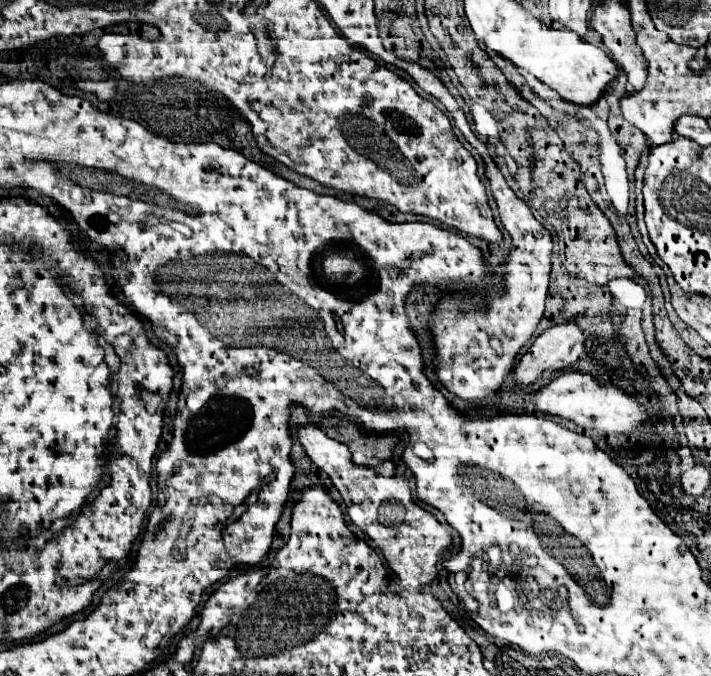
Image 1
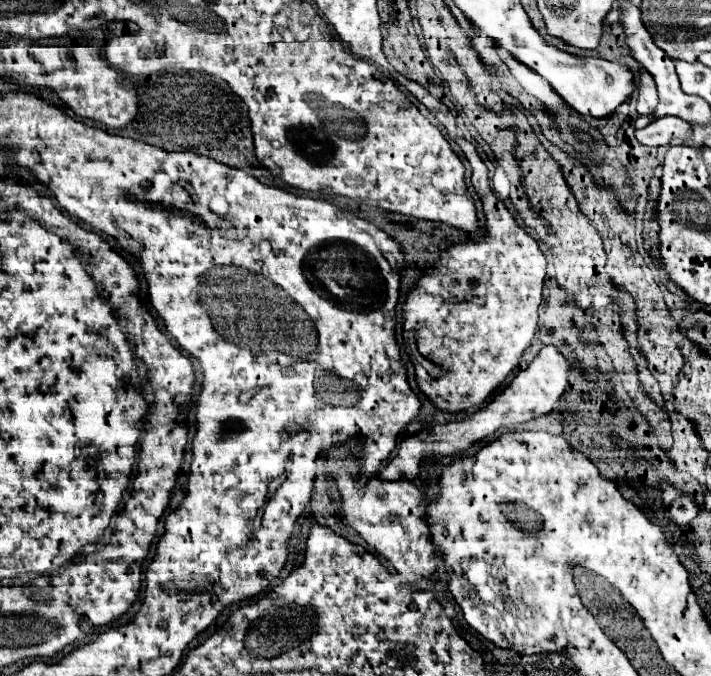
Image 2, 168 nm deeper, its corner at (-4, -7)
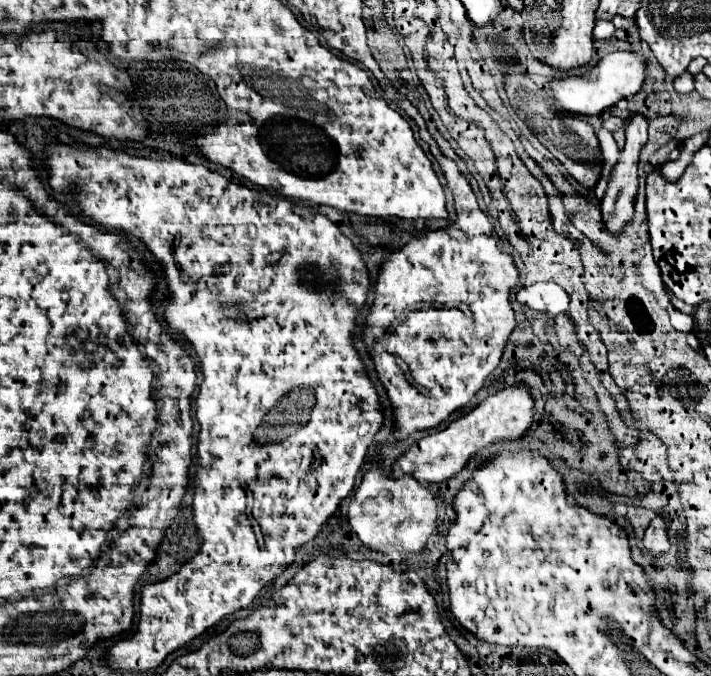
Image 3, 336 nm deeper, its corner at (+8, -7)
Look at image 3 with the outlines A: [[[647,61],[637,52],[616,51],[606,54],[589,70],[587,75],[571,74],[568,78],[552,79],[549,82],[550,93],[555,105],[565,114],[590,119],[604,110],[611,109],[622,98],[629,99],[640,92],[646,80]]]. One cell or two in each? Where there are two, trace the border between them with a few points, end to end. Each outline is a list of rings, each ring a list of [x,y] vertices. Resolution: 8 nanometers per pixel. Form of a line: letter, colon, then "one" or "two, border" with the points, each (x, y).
A: one

